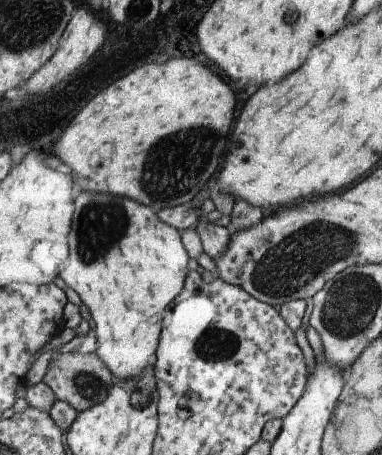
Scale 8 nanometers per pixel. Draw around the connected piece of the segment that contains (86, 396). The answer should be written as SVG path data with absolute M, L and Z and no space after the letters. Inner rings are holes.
M78 352L59 355L49 364L43 381L55 391L59 399L71 403L79 412L105 402L111 387L117 383L113 371L97 353Z

